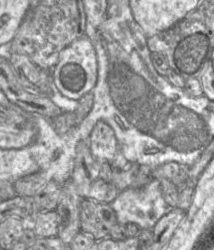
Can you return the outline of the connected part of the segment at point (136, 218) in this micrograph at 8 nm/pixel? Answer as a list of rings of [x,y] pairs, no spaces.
[[[153,178],[144,187],[130,187],[120,191],[111,206],[121,224],[134,223],[140,229],[153,229],[171,208],[167,205],[161,180]]]

